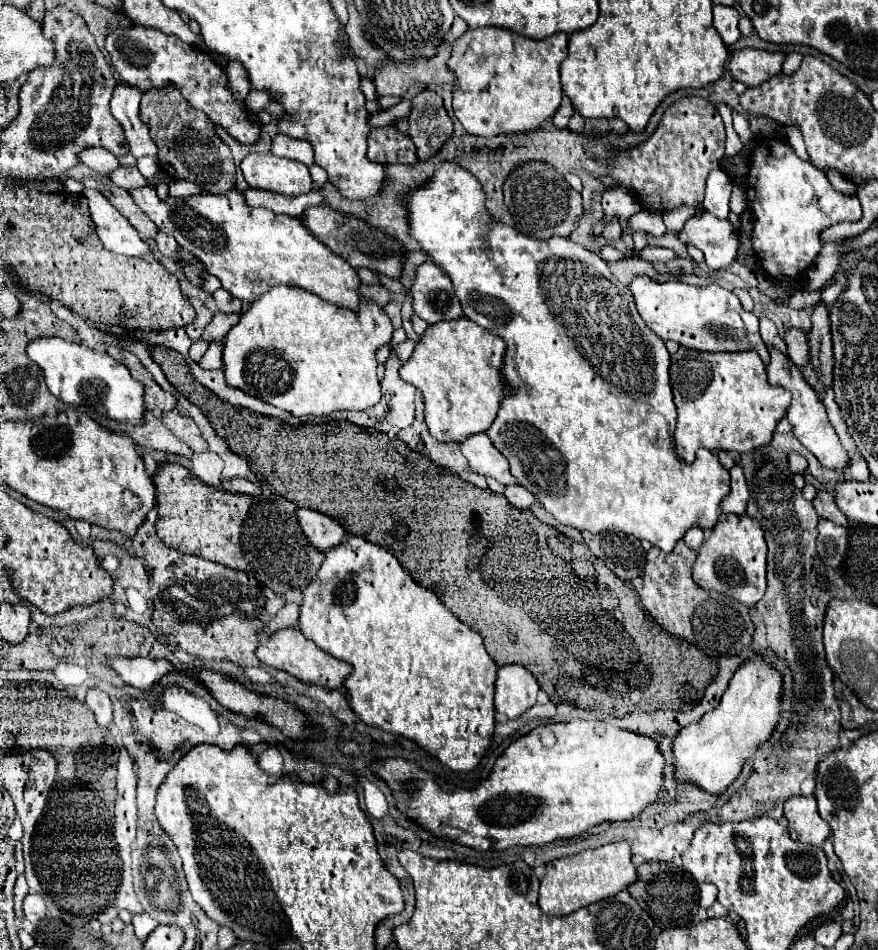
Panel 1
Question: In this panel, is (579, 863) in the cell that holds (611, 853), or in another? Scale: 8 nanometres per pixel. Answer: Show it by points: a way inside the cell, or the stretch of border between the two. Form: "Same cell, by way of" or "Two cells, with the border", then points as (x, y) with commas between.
Same cell, by way of (595, 856)

